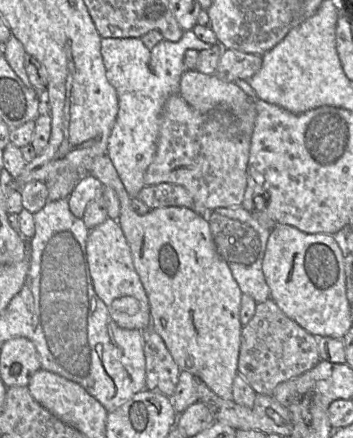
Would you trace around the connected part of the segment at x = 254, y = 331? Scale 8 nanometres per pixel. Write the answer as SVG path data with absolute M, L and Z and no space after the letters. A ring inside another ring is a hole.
M272 298L257 303L255 314L242 328L238 374L257 394L272 395L276 386L298 377L321 361L318 339L290 319Z

